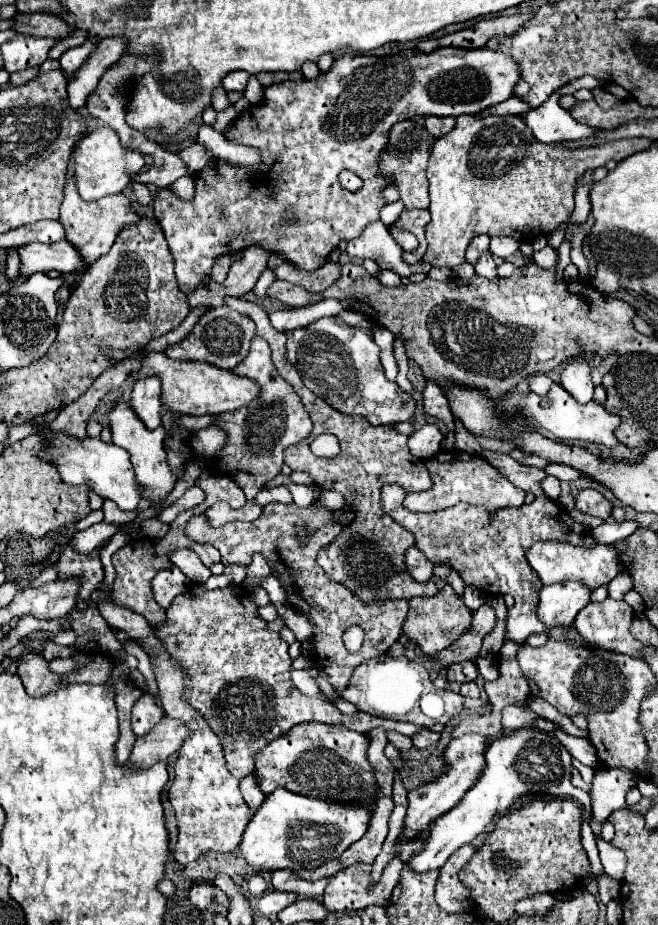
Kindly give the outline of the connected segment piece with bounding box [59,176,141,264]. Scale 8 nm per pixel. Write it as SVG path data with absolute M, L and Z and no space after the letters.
M69 176L67 184L65 184L65 198L61 204L61 216L59 222L65 226L67 230L67 240L71 244L75 244L75 248L81 252L81 256L87 260L87 264L93 264L99 256L107 254L111 244L115 242L115 236L127 228L127 224L137 224L139 222L139 212L133 208L131 200L125 194L115 194L115 196L105 196L97 202L85 202L75 184L73 184L73 176Z

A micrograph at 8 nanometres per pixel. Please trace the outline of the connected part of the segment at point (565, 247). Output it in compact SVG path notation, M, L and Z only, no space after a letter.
M563 241L558 249L558 253L557 276L559 276L559 278L564 278L564 268L571 263L570 244L567 241Z

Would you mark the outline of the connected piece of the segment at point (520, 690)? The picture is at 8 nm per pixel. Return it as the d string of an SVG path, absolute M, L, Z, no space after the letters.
M497 658L501 676L495 682L485 682L485 692L493 710L503 710L507 704L515 704L529 698L529 684L519 670L517 660L501 660Z

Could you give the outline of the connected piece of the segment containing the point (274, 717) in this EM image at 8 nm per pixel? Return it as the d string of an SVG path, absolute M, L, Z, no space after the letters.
M199 584L191 586L187 592L175 596L167 608L167 624L161 628L155 626L155 634L189 674L185 698L221 738L227 768L237 780L253 772L257 752L303 722L343 724L361 734L383 728L385 732L397 730L405 736L413 736L421 730L407 722L383 720L365 712L347 716L339 712L335 704L323 700L323 696L301 694L289 680L289 644L257 616L251 592L243 586L229 584L211 592Z

